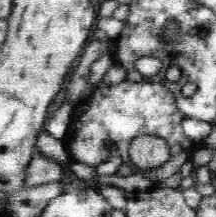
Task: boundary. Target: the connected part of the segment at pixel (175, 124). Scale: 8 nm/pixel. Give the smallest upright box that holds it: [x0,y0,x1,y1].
[62,81,197,183]

